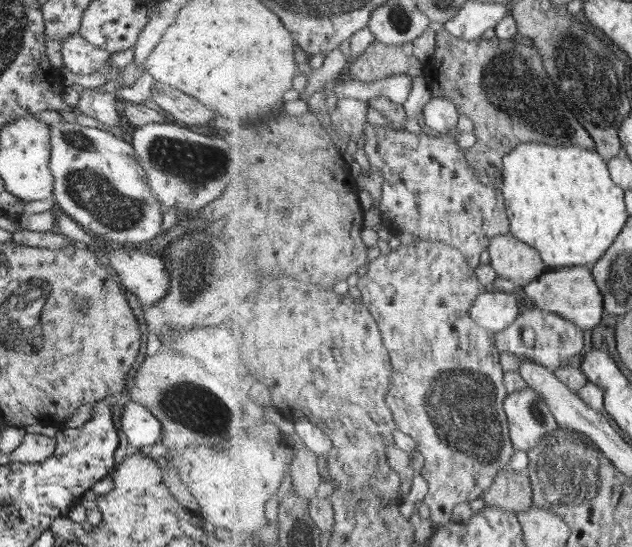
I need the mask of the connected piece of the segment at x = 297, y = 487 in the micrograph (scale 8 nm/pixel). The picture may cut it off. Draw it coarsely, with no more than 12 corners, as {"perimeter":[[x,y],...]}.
{"perimeter":[[295,451],[291,466],[295,494],[315,496],[321,481],[317,454]]}

